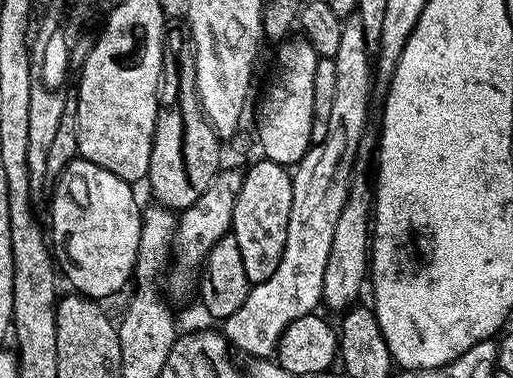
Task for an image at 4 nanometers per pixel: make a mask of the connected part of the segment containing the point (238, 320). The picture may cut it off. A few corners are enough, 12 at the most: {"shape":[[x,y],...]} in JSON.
{"shape":[[343,21],[328,132],[292,170],[276,272],[224,320],[269,359],[319,309],[360,158],[372,47]]}

